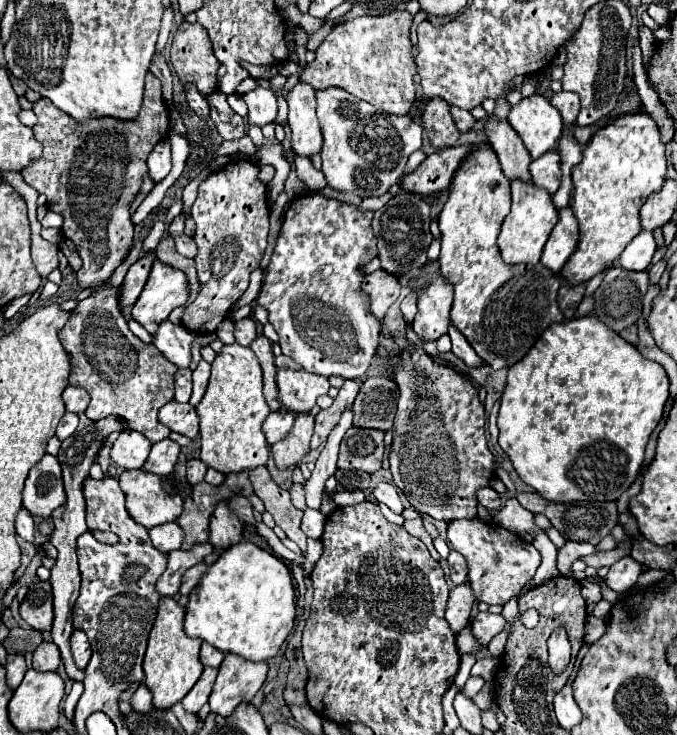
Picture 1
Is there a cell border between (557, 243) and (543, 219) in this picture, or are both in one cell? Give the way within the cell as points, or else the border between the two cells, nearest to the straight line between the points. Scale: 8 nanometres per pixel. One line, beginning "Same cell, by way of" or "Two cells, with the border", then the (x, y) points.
Two cells, with the border (540, 263), (542, 253), (544, 252), (545, 244), (547, 243), (549, 236), (552, 235), (553, 228), (555, 228), (557, 222), (559, 221), (558, 211)

